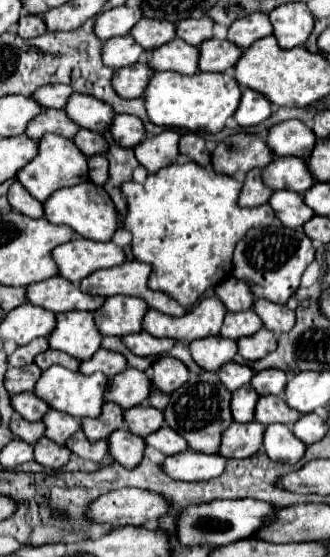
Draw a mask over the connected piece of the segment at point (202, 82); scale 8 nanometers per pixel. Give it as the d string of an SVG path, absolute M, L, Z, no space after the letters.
M156 72L150 78L144 94L148 118L152 124L184 128L190 132L220 132L226 126L226 120L238 108L238 98L242 98L242 90L228 72L196 72L194 76L182 76L178 72Z

